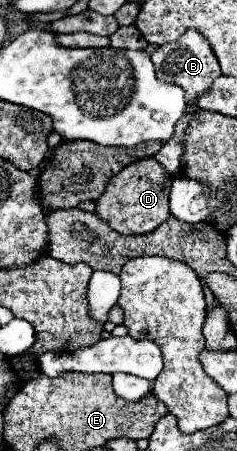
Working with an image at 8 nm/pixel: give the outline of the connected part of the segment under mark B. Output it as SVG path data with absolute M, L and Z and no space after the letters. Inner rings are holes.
M189 28L175 42L169 42L165 46L159 46L151 54L151 60L155 64L155 72L157 72L157 78L159 80L179 84L185 90L187 104L191 104L197 96L201 96L211 86L211 82L217 76L221 76L221 70L219 70L219 62L217 62L215 52L211 50L211 46L205 40L205 36L201 36L201 32L197 32L195 28Z

